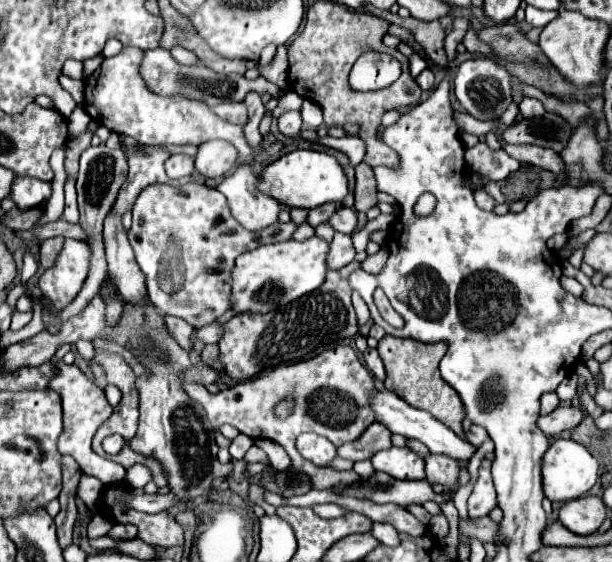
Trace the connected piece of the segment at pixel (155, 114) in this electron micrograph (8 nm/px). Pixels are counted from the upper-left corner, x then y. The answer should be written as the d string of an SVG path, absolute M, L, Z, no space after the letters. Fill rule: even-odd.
M124 47L118 55L104 59L102 65L86 79L84 107L96 123L118 135L128 135L140 145L202 145L210 139L224 139L236 147L242 159L252 157L252 147L248 147L240 125L220 119L214 111L210 111L210 107L194 99L184 99L182 95L162 97L148 91L138 73L142 53L144 51L136 47Z

